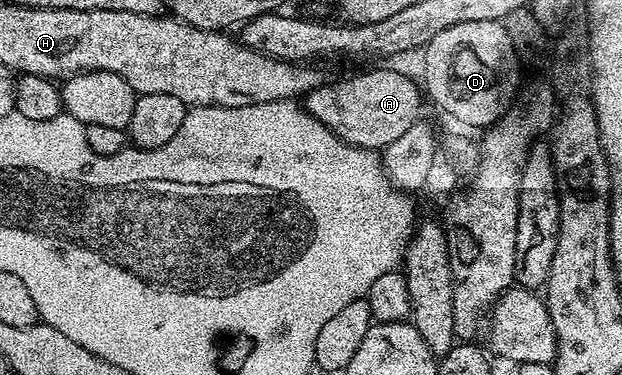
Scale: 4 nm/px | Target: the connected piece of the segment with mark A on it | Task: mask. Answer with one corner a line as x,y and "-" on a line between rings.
377,67
374,71
341,79
338,83
322,83
304,96
303,106
311,113
311,117
318,119
345,143
380,152
402,133
407,133
413,123
418,122
420,99
423,97
418,84
416,87
403,72
392,71
389,67

